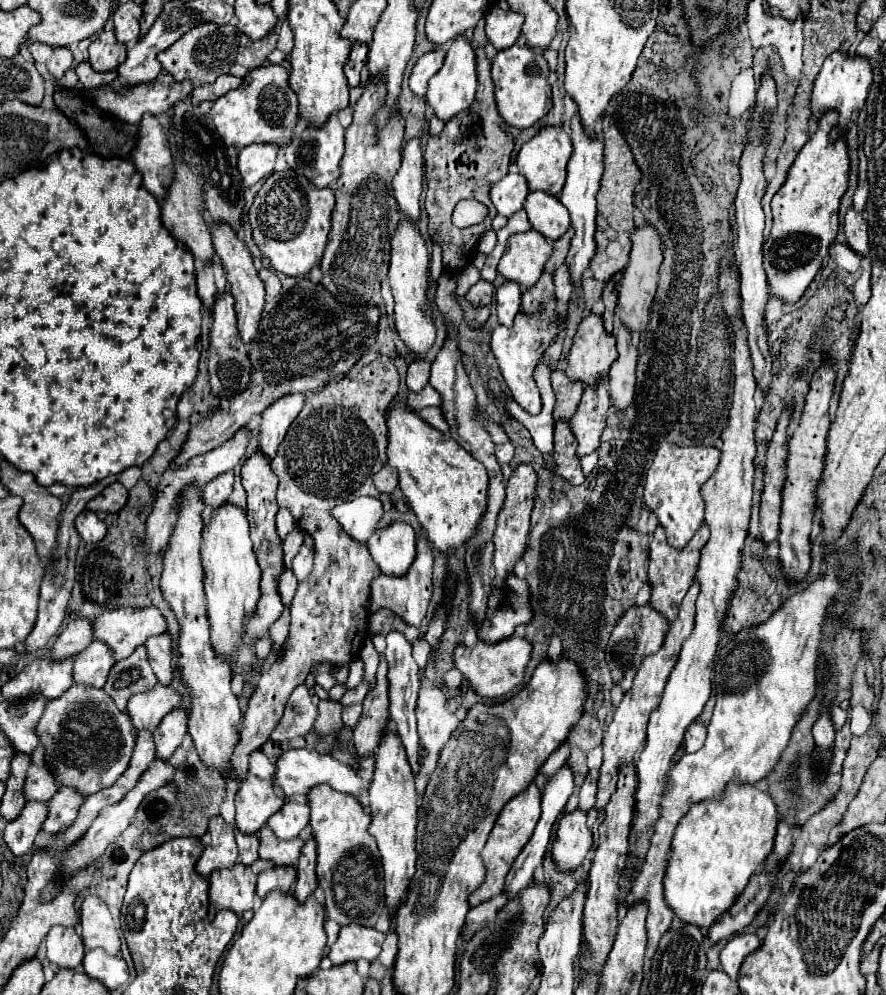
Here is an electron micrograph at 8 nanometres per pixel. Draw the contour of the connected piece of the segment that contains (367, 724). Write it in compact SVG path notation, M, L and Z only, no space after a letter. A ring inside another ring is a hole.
M380 655L380 665L378 665L378 673L376 673L376 687L364 697L362 705L362 717L358 721L358 725L354 727L354 747L356 747L356 755L368 755L372 753L372 749L376 749L380 745L380 737L382 731L386 729L386 719L388 719L388 681L386 681L386 659L384 655Z

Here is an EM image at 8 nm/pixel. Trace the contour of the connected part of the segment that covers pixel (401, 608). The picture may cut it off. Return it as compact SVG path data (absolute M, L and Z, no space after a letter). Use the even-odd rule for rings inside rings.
M418 535L416 539L416 559L410 565L410 569L402 577L390 577L390 575L380 575L370 583L369 611L376 612L378 609L389 609L402 617L406 623L420 627L422 619L426 617L428 605L432 597L432 549L428 541Z

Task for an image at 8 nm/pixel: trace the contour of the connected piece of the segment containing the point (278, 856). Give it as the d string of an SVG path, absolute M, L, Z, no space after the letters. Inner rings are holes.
M264 825L256 835L260 839L260 847L258 847L260 859L272 861L278 867L280 865L296 865L296 861L300 857L300 849L304 845L304 841L300 837L282 841L282 839L274 837L274 831L268 825Z

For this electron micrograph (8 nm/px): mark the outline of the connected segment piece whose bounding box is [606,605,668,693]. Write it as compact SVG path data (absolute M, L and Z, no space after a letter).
M650 605L632 607L620 617L620 621L616 623L616 627L614 627L612 635L610 635L608 647L606 647L606 663L608 663L608 667L612 671L612 681L616 685L620 685L620 689L624 693L632 687L632 681L634 681L634 677L638 673L636 669L640 667L642 659L648 657L648 655L654 655L662 647L666 631L668 631L666 617L662 617L658 611L650 609Z

